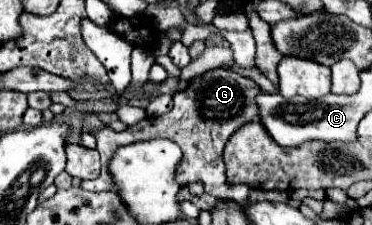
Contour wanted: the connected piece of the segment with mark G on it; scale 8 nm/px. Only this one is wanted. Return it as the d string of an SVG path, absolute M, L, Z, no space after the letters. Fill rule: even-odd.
M229 67L209 69L207 73L195 77L187 89L177 91L173 95L173 109L167 111L165 115L147 117L143 123L127 127L121 132L111 131L109 127L97 131L95 139L97 139L97 151L101 155L101 165L109 167L109 159L121 145L131 145L137 141L151 141L151 139L171 139L183 151L183 157L175 171L175 179L181 181L181 185L201 181L209 195L217 199L233 199L239 204L244 204L251 188L245 184L234 187L227 185L221 153L227 139L239 127L259 117L259 105L255 101L257 95L261 95L261 87L253 79L239 75Z

